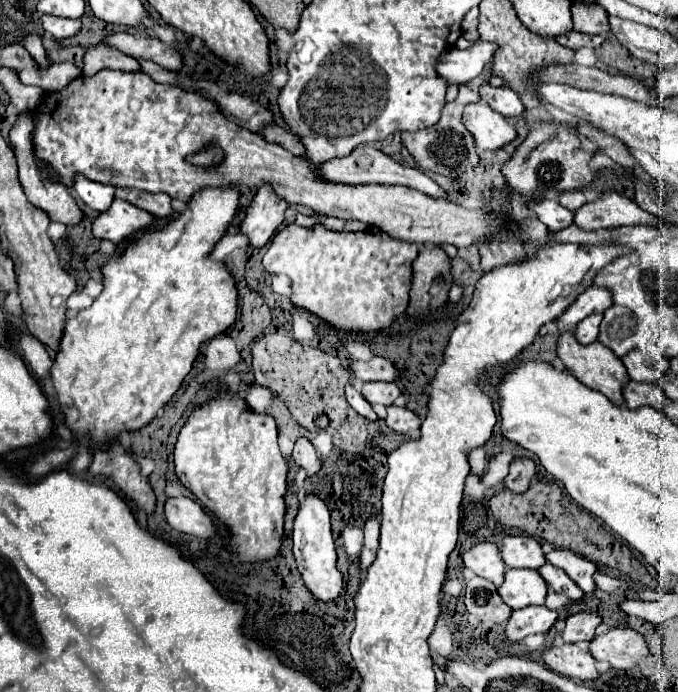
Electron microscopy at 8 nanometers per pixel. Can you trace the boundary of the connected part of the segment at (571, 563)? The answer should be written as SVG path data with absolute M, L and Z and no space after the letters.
M552 549L550 553L546 553L546 561L552 563L554 567L560 567L562 571L566 571L566 575L584 591L586 597L592 597L594 593L594 571L596 565L592 561L588 561L582 555L576 555L568 549Z

